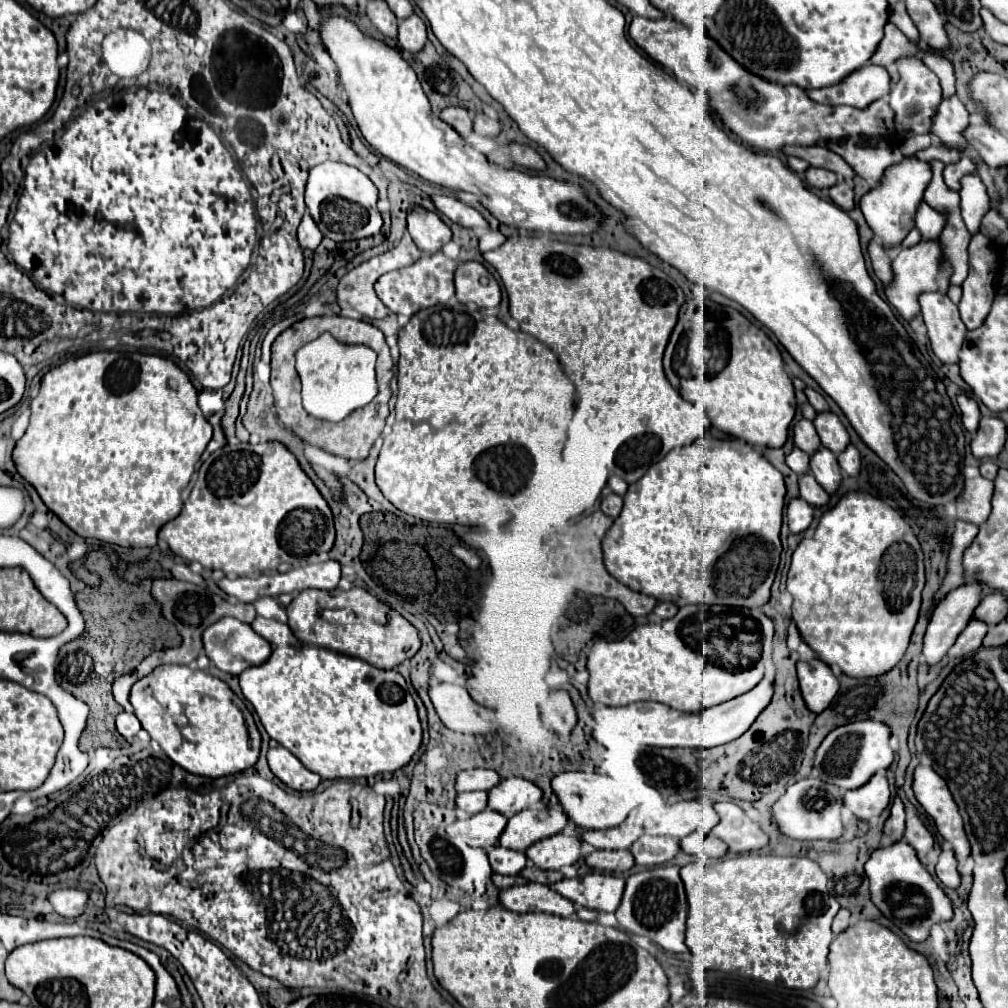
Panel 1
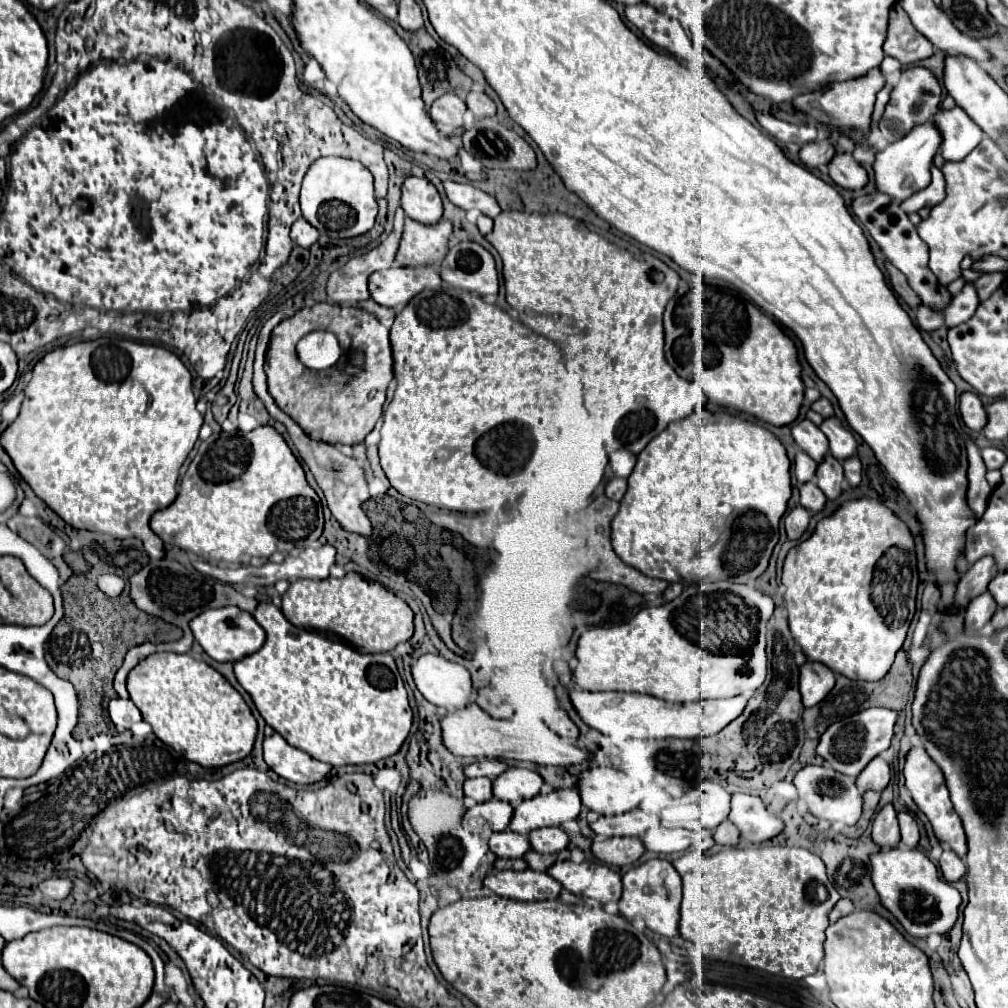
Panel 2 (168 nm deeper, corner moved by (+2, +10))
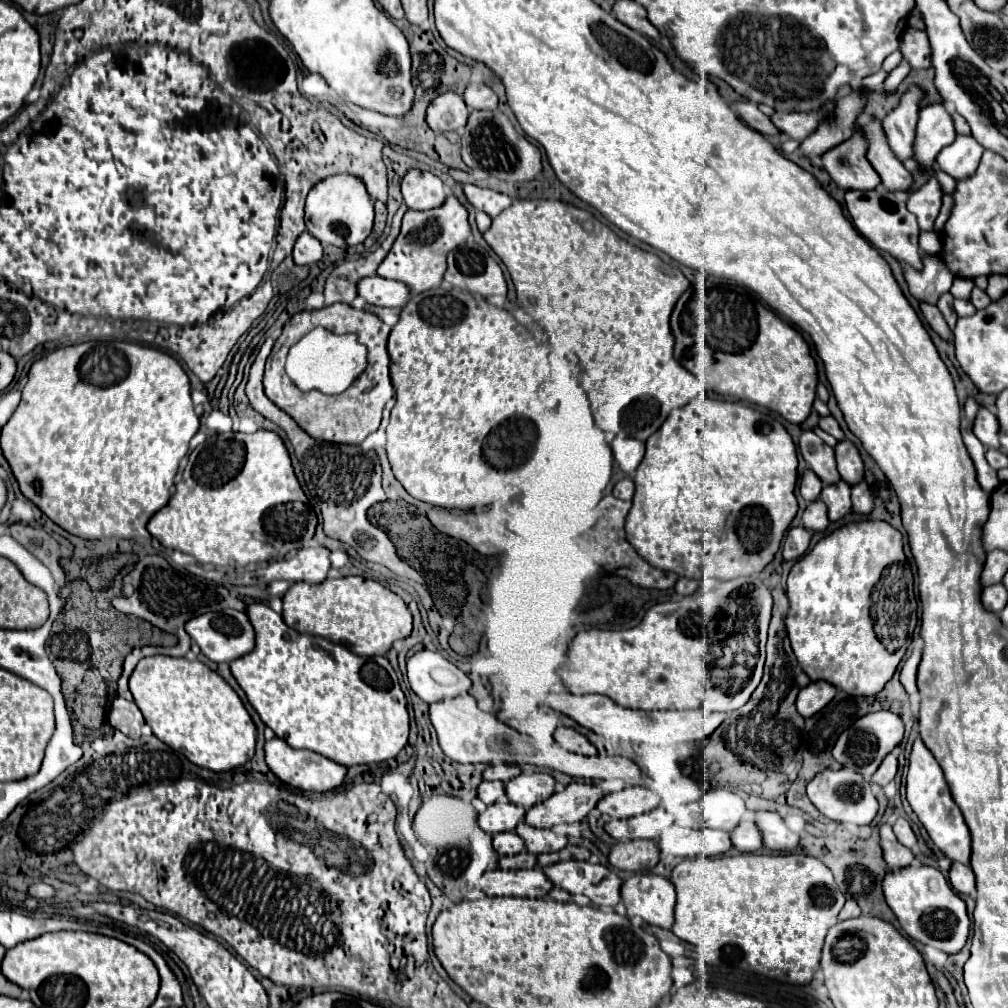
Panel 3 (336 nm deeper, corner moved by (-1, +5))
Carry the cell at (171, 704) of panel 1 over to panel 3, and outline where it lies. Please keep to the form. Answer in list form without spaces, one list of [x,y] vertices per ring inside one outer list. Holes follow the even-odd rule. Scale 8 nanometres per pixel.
[[[154,655],[142,659],[134,673],[130,675],[130,691],[134,695],[134,701],[138,709],[142,711],[146,723],[152,727],[152,733],[170,745],[174,751],[184,753],[194,765],[212,769],[212,771],[230,771],[234,767],[244,765],[254,757],[254,745],[256,745],[256,725],[252,717],[248,715],[242,699],[236,695],[236,691],[210,667],[206,667],[200,661],[188,661],[188,659],[176,659],[166,655]]]

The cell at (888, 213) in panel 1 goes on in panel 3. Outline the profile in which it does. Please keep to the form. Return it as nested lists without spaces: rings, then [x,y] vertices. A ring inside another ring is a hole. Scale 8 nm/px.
[[[928,105],[920,111],[916,139],[914,139],[914,155],[920,171],[928,171],[934,167],[938,153],[950,145],[956,137],[954,123],[944,105]]]

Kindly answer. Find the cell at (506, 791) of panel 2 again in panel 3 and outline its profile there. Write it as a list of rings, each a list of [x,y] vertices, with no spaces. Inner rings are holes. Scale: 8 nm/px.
[[[546,773],[520,775],[506,783],[506,797],[524,809],[530,809],[536,803],[526,801],[546,801],[554,793],[554,787],[556,781]]]

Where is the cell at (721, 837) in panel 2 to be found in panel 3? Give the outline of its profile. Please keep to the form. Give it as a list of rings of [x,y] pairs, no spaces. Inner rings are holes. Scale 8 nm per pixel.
[[[742,819],[738,823],[738,827],[730,833],[732,839],[732,847],[742,851],[742,853],[750,853],[750,851],[758,851],[762,847],[762,839],[760,839],[760,831],[756,831],[756,825],[748,819]]]

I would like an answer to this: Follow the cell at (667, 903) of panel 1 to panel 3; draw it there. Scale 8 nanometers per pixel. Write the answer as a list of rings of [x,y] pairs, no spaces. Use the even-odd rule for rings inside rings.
[[[636,873],[622,883],[622,903],[628,917],[642,917],[648,925],[672,929],[676,889],[668,877]]]

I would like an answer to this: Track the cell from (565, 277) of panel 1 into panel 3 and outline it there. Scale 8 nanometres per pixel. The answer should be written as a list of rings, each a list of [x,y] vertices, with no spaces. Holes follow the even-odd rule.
[[[516,199],[506,211],[502,211],[498,217],[492,219],[490,229],[484,233],[484,239],[494,249],[494,253],[502,259],[502,263],[508,267],[508,273],[510,273],[512,283],[516,287],[518,307],[524,309],[530,315],[532,323],[536,323],[548,335],[548,343],[556,355],[564,355],[564,357],[572,359],[572,363],[576,363],[574,375],[580,381],[580,385],[584,387],[584,391],[590,399],[590,405],[592,405],[592,417],[602,431],[608,431],[616,437],[632,437],[638,441],[646,441],[650,435],[654,435],[662,427],[662,423],[668,419],[668,415],[674,409],[688,405],[692,399],[696,399],[704,391],[704,383],[696,375],[692,375],[684,367],[680,367],[676,363],[676,359],[672,357],[674,341],[672,341],[668,317],[674,309],[674,303],[680,299],[680,295],[690,285],[688,279],[680,273],[680,269],[672,269],[672,267],[664,265],[658,255],[642,251],[642,249],[626,243],[612,229],[608,229],[604,223],[596,221],[590,213],[576,209],[572,205],[564,205],[560,201],[520,201],[520,199]]]

